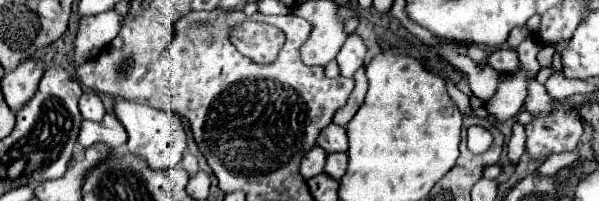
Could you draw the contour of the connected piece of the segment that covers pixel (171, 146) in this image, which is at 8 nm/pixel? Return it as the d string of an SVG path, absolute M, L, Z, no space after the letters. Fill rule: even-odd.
M119 100L115 104L115 114L119 122L127 130L127 150L135 156L141 156L153 170L169 170L175 164L181 162L183 150L185 150L185 130L181 126L181 120L165 110L155 110L145 104L135 104L127 100Z

